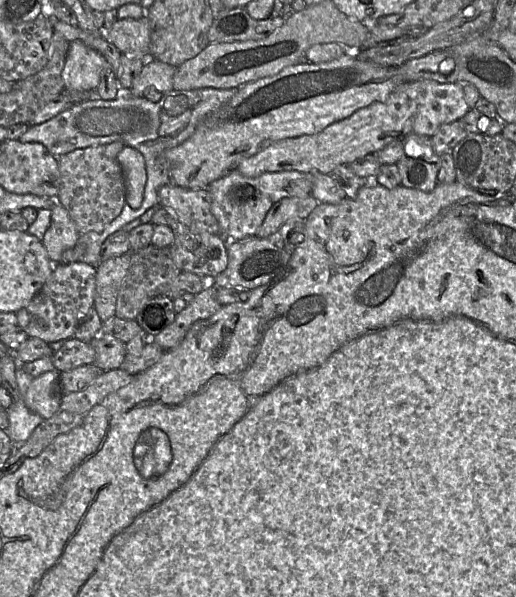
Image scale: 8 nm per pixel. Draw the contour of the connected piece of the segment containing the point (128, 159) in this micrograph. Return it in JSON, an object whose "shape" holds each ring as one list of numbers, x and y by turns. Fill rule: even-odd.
{"shape":[[125,145,118,154,117,161,124,175,126,203,137,209,142,203,147,182,145,159,137,149]]}

